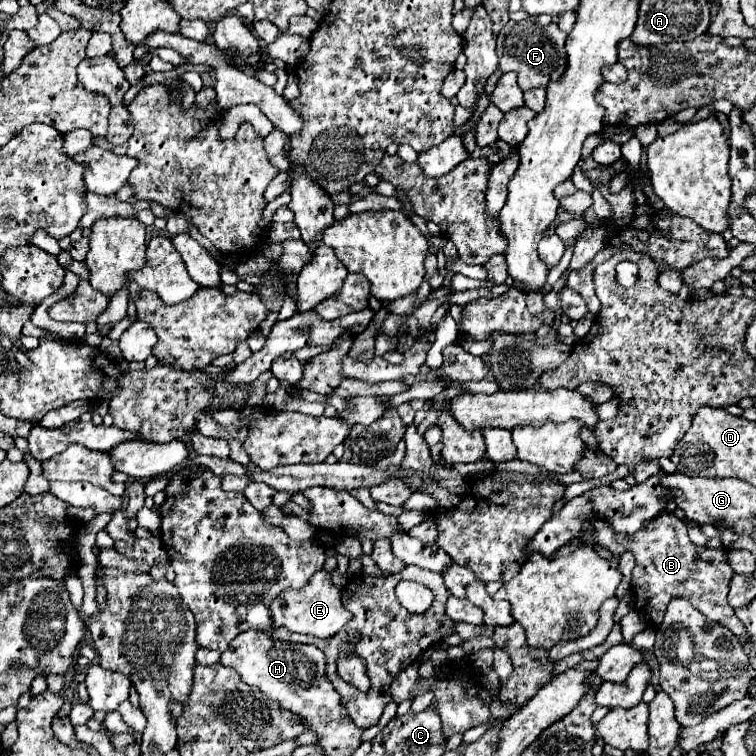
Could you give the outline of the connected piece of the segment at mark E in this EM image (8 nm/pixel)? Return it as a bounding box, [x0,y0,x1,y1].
[271,569,349,637]

